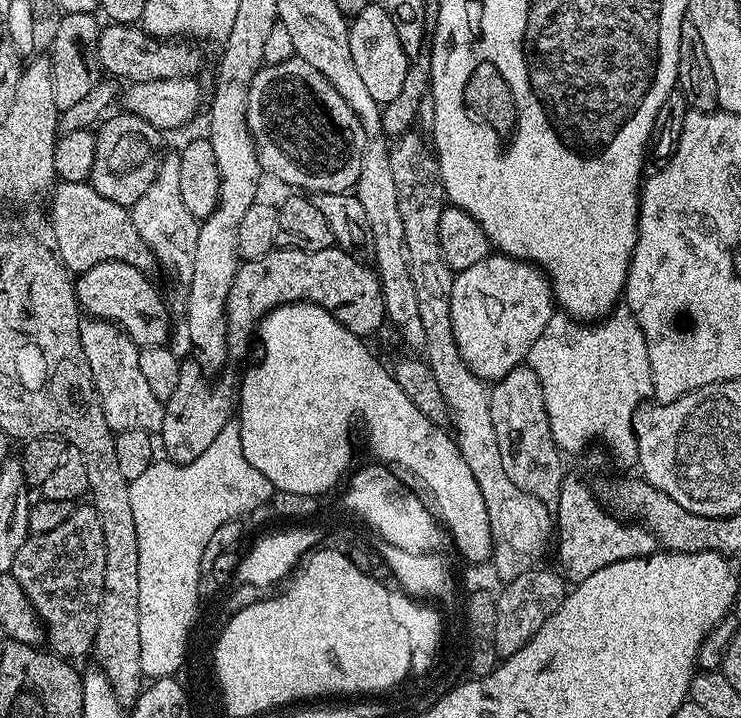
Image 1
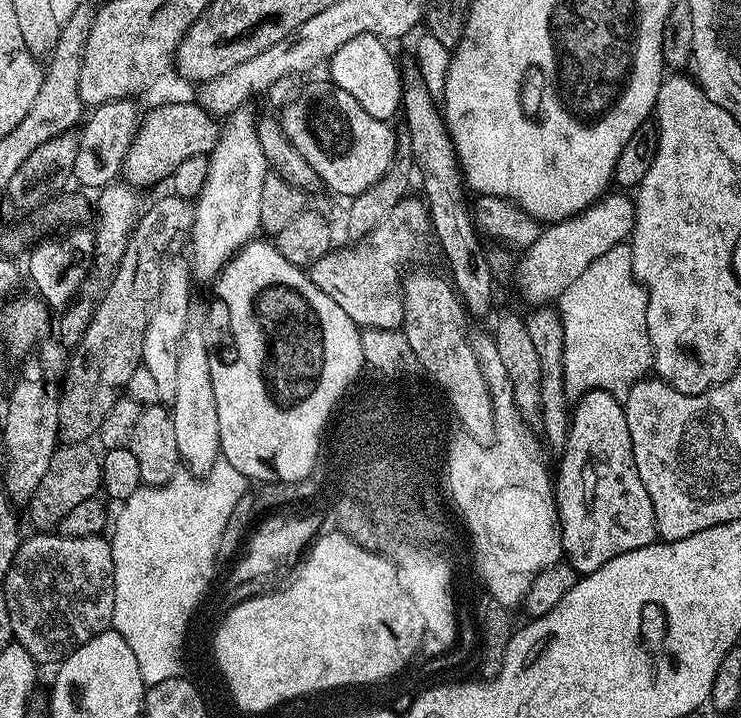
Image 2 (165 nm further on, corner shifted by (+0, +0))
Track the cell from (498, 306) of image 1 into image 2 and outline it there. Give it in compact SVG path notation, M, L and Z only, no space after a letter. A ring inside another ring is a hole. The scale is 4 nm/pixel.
M612 190L600 197L595 204L582 210L578 215L557 220L541 231L538 242L523 249L521 258L514 268L514 281L520 292L532 306L548 306L559 301L560 295L606 250L625 243L631 237L636 221L636 205L631 195Z

